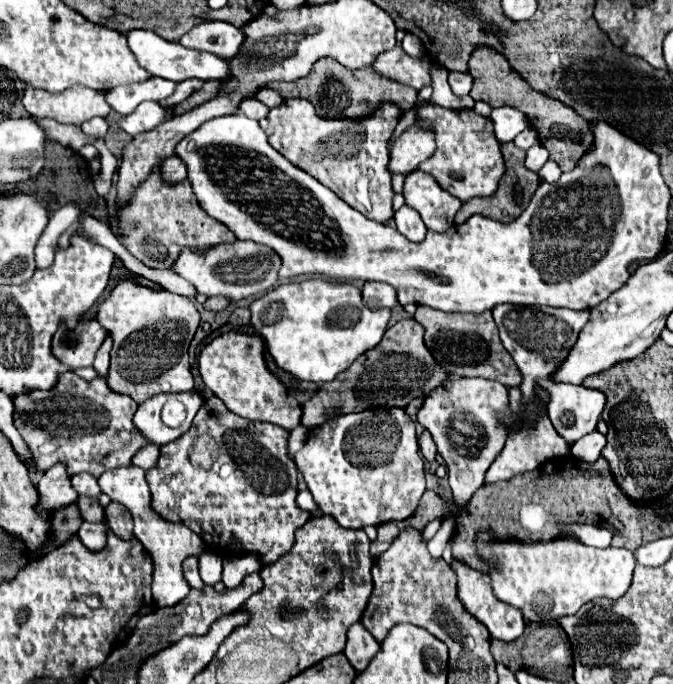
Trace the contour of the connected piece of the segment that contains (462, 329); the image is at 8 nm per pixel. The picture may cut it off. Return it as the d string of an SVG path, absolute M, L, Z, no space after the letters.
M417 306L417 312L413 318L425 326L425 344L431 350L433 358L449 374L489 378L489 380L501 382L507 388L519 384L519 380L521 380L519 368L511 360L511 354L503 348L491 312L447 314L447 312L427 308L427 306Z

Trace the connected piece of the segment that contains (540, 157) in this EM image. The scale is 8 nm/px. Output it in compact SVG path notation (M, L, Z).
M542 144L535 145L526 152L525 166L531 172L539 172L543 164L549 160L549 152Z

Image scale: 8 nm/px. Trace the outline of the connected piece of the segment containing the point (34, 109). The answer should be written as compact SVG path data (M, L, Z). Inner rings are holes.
M27 86L23 92L23 106L33 118L51 118L63 124L77 126L95 116L107 118L111 112L103 92L95 92L93 88L83 86L67 88L59 94Z

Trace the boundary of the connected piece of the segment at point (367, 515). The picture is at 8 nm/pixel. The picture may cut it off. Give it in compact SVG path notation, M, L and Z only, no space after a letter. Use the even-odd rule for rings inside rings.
M401 408L339 414L307 432L303 448L293 456L315 504L343 528L377 526L411 516L425 492L423 458L415 424Z

